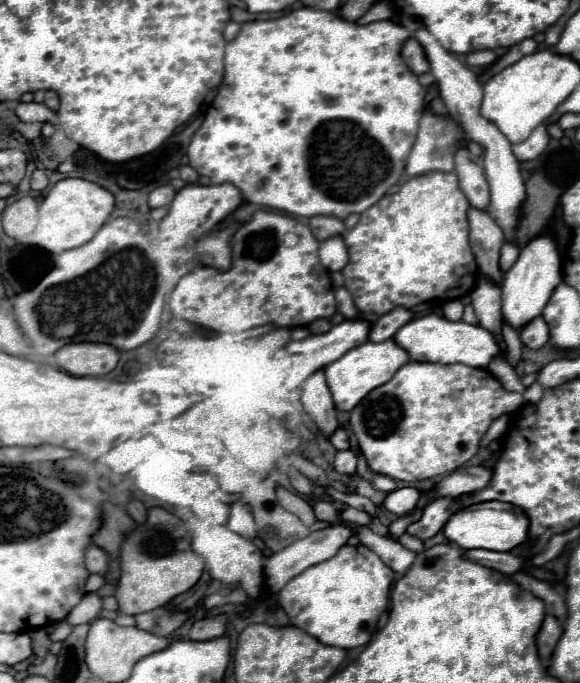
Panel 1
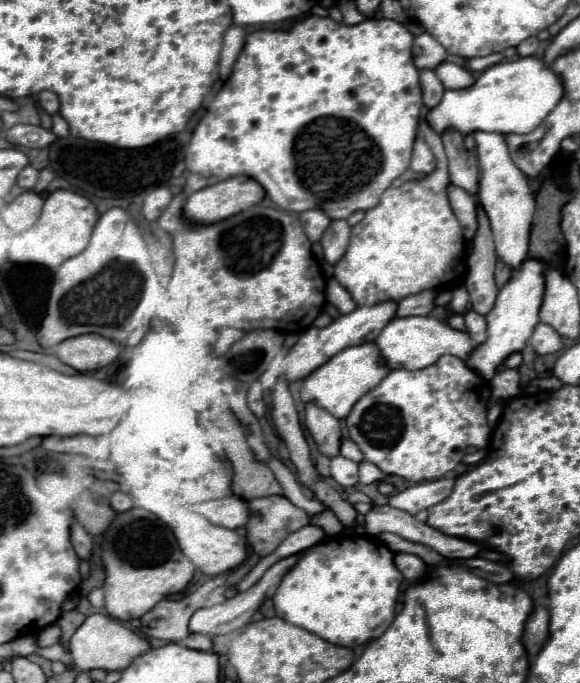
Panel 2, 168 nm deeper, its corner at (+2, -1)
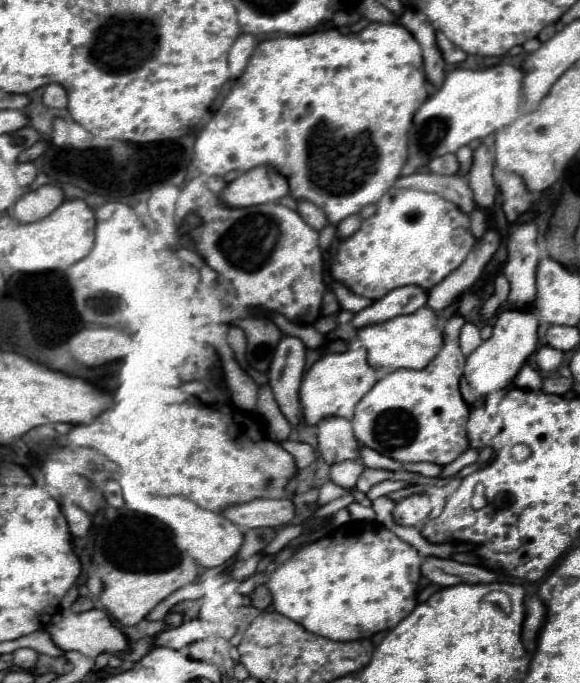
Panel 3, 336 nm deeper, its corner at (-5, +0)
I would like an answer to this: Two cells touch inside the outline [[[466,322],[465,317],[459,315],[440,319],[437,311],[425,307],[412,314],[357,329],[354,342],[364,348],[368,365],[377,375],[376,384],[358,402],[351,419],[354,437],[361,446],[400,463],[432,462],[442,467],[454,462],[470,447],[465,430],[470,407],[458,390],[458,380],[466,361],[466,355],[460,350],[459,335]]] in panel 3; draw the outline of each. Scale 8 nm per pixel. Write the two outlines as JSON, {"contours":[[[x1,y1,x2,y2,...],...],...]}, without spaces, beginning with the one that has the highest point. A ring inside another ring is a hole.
{"contours":[[[420,308,412,314,396,316,381,324,371,324,357,329,354,342,364,348,368,365,376,371,377,379,399,369,421,370,442,348,440,317,433,308]],[[459,315,440,319,442,348,425,368,399,369,377,379,358,402,351,419,354,437,361,446,400,463,432,462,442,467,454,462,470,447,465,430,470,407,458,390,466,361,460,350,459,335,466,322]]]}

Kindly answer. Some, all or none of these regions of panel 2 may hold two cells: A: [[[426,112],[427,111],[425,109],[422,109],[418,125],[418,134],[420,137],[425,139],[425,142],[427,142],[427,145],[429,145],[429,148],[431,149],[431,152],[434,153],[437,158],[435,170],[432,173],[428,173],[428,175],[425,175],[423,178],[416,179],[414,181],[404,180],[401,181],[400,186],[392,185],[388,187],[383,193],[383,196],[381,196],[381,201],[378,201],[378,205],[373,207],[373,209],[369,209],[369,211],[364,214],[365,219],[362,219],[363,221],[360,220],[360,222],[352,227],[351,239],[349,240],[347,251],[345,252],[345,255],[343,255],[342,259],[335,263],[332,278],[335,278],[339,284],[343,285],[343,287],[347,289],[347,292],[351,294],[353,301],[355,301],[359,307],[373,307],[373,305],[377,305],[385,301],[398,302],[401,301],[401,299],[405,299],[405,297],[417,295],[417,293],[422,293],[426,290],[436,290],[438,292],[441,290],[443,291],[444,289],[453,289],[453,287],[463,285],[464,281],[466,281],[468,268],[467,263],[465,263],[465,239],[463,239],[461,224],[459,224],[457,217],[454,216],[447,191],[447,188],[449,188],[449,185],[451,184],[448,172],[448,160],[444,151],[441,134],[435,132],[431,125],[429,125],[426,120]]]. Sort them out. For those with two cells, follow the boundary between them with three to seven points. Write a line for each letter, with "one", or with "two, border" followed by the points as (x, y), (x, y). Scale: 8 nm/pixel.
A: one

